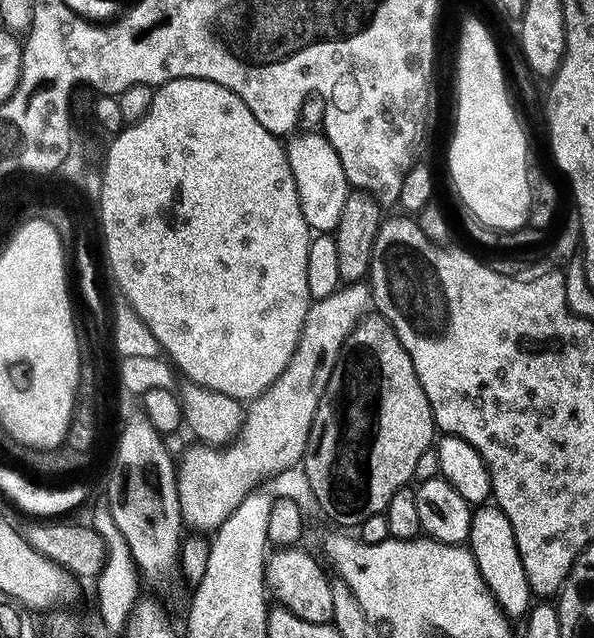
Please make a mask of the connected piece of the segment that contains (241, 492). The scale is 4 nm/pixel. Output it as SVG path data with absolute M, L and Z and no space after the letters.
M366 283L347 284L340 286L329 298L321 298L312 303L303 329L299 335L299 346L296 348L289 366L273 381L271 387L266 388L261 395L255 397L246 405L243 417L243 426L238 436L229 444L212 446L202 442L192 443L192 448L180 459L177 464L179 477L179 501L184 525L199 534L211 534L222 526L241 506L241 502L250 492L256 491L263 480L263 476L275 476L286 468L291 468L302 461L310 430L314 422L314 414L321 402L326 384L333 374L334 364L338 360L339 351L347 340L347 336L359 324L364 316L368 315L372 307L371 289Z

